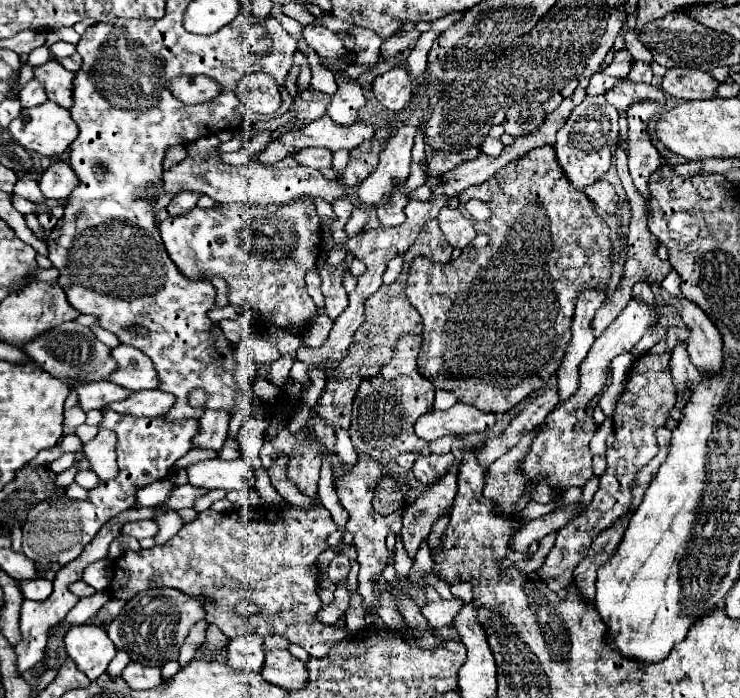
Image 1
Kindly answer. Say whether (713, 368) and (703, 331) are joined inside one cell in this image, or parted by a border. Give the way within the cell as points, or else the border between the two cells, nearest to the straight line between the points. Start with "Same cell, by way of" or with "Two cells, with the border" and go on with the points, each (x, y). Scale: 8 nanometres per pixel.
Same cell, by way of (713, 348)

